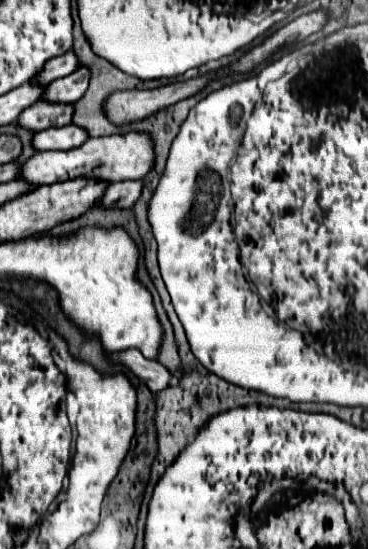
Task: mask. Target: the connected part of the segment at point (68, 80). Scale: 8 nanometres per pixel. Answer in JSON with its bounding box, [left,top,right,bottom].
[41,68,89,104]

